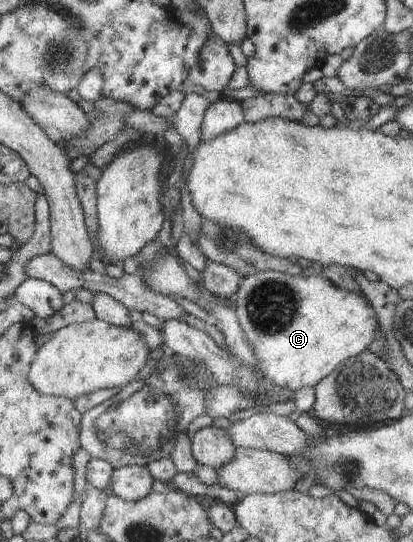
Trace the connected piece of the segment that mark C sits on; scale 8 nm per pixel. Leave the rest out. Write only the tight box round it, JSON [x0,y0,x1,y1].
[235,271,378,391]

